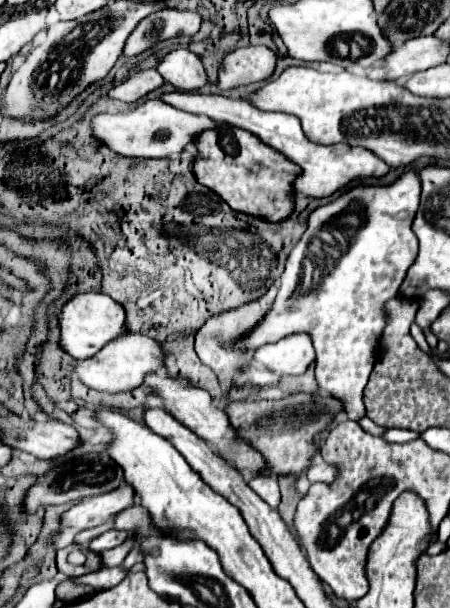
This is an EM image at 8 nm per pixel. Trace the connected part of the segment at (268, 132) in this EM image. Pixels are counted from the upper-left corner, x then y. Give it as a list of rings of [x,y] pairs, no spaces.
[[[174,90],[174,92],[160,94],[160,100],[168,102],[170,106],[184,110],[184,112],[204,114],[216,122],[234,122],[234,126],[244,128],[244,130],[252,132],[254,136],[258,136],[264,144],[272,146],[274,150],[284,154],[290,162],[294,162],[296,166],[302,168],[302,172],[298,174],[298,178],[292,184],[296,194],[304,194],[310,198],[332,196],[334,192],[344,188],[354,178],[366,178],[366,176],[378,178],[390,170],[384,160],[376,158],[376,154],[372,154],[366,148],[348,146],[348,144],[332,144],[332,146],[314,144],[304,136],[304,132],[300,128],[300,120],[296,116],[280,114],[280,112],[262,112],[262,110],[254,108],[252,104],[240,100],[240,98],[228,98],[222,94],[200,94],[200,92],[178,92],[178,90]]]

